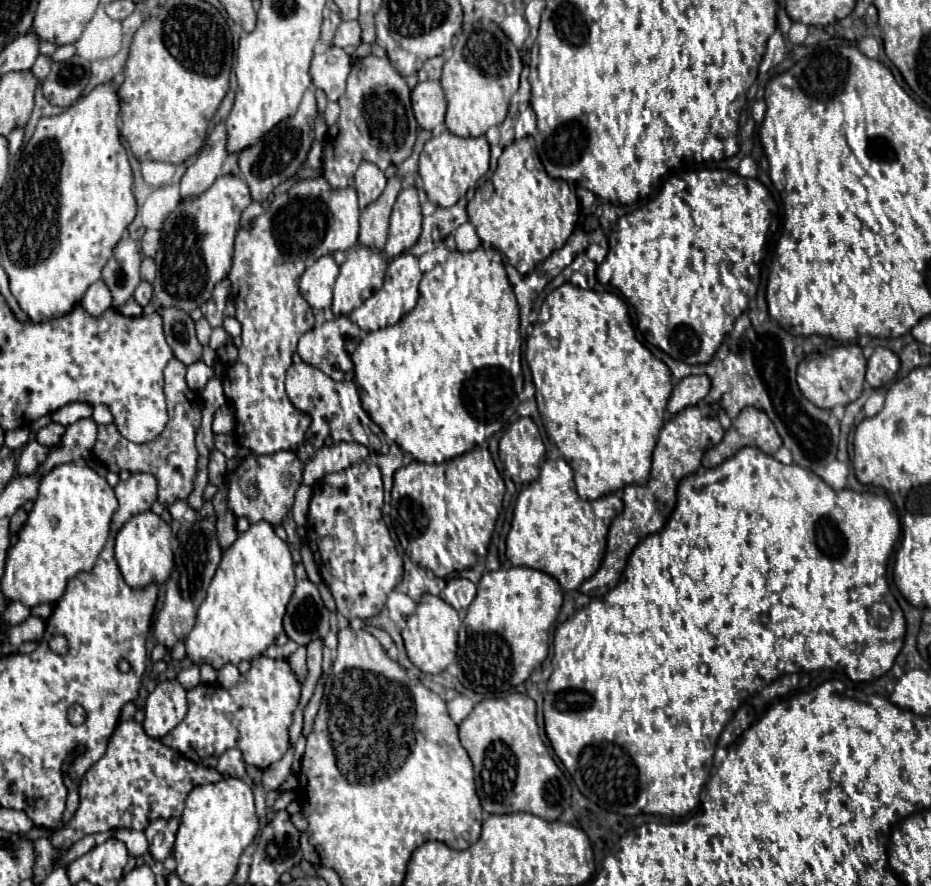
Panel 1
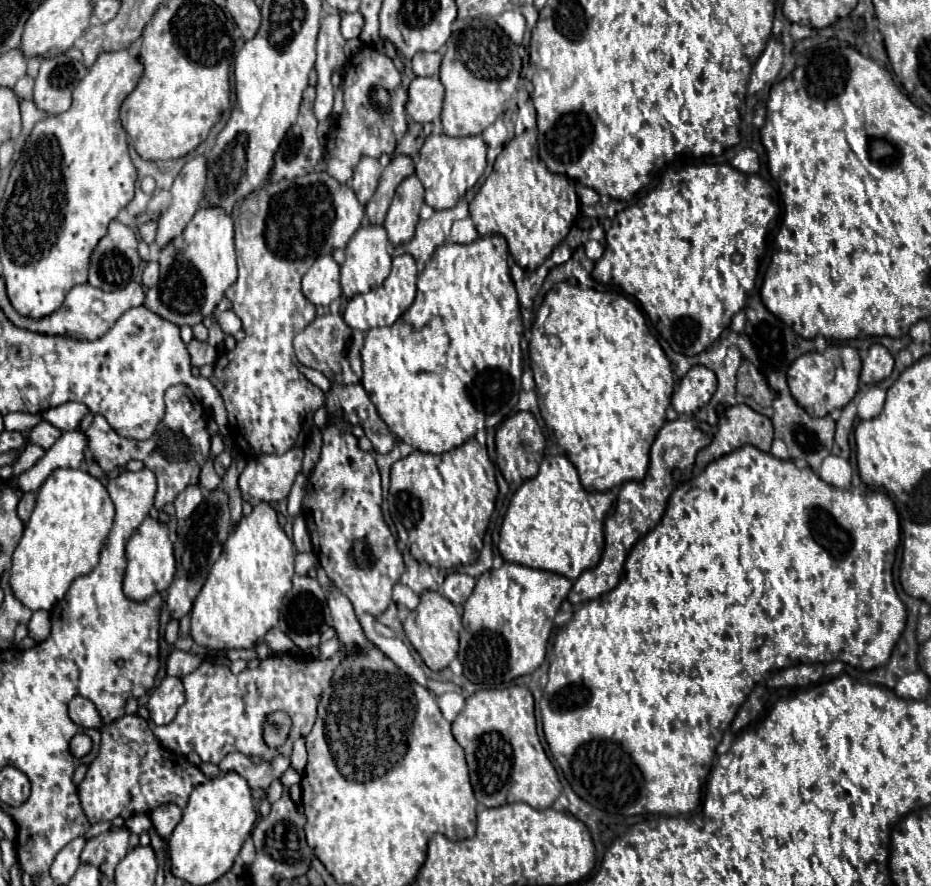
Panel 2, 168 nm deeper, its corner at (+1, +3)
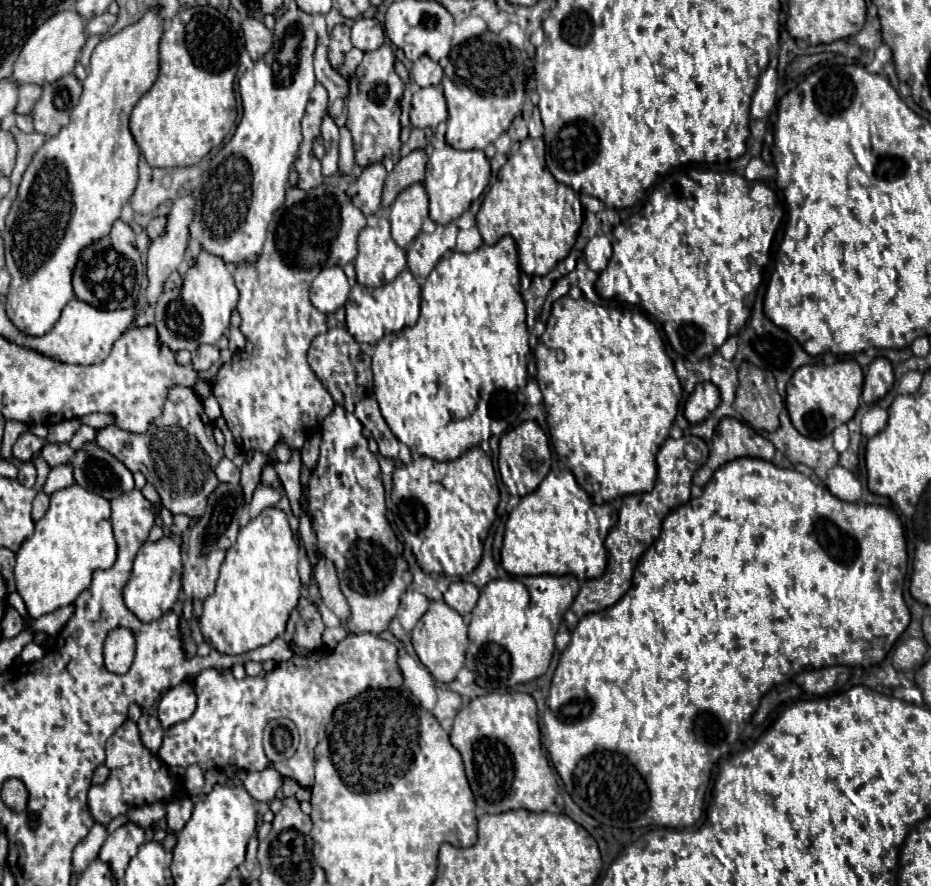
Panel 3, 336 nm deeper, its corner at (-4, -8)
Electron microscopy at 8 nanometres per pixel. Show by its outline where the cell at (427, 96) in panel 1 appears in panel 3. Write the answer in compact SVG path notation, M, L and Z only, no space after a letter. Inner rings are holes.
M440 86L418 88L412 96L410 124L414 128L436 128L440 122L446 122L446 98Z

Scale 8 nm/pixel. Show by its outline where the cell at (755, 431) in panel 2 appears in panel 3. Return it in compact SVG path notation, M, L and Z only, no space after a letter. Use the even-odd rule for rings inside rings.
M722 418L712 436L710 458L700 470L696 470L692 482L698 486L704 486L712 478L712 472L718 466L734 458L752 456L752 458L772 460L774 452L776 448L772 446L772 442L760 436L758 432L754 432L746 422L736 418Z

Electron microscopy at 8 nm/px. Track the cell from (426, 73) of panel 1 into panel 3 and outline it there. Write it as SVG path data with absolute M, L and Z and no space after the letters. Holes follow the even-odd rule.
M420 58L414 64L412 80L418 86L438 86L442 78L444 78L444 70L442 70L442 66L438 62L432 62L430 58Z

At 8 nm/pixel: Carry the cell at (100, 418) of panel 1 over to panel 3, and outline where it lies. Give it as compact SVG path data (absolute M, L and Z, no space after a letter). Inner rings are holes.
M80 426L80 430L74 434L74 438L68 442L72 450L80 450L80 446L86 446L96 438L96 430L90 426Z

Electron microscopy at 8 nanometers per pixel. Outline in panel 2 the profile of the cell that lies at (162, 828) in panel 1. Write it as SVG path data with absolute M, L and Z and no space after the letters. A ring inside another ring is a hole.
M165 803L151 811L151 821L157 835L161 839L167 839L173 833L175 825L181 821L181 807L175 803Z

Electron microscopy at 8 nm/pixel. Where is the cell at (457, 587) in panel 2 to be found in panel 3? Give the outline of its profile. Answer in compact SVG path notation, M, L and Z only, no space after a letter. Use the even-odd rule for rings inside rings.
M452 582L444 594L444 602L460 616L464 616L474 610L478 602L478 588L470 582Z

